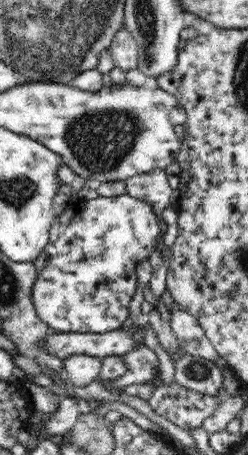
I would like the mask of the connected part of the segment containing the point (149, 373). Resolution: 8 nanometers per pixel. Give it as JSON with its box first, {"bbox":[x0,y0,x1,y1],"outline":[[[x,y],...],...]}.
{"bbox":[107,347,158,389],"outline":[[[139,347],[123,356],[130,368],[124,376],[107,381],[113,389],[122,389],[131,383],[143,383],[153,380],[158,372],[158,360],[155,353],[146,347]]]}

